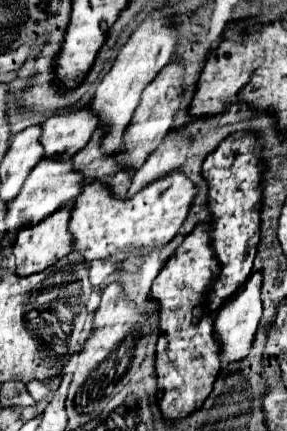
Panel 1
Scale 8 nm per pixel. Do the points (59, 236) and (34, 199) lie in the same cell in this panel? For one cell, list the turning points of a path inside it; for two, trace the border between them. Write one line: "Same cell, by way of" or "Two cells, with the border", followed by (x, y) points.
Two cells, with the border (13, 245), (15, 244), (18, 232), (22, 228), (41, 224), (46, 218), (55, 214), (65, 205)

